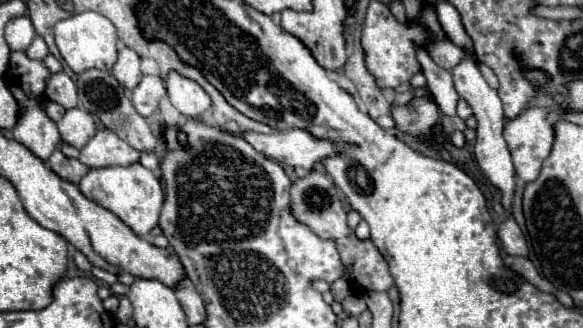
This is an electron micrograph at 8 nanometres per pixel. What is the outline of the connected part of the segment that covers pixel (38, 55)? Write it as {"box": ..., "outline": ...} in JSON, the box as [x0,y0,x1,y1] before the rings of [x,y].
{"box":[25,37,49,59],"outline":[[[35,37],[33,43],[29,45],[29,49],[25,51],[25,55],[27,55],[29,59],[43,59],[47,53],[49,53],[49,49],[47,49],[45,41],[41,41],[41,37]]]}

